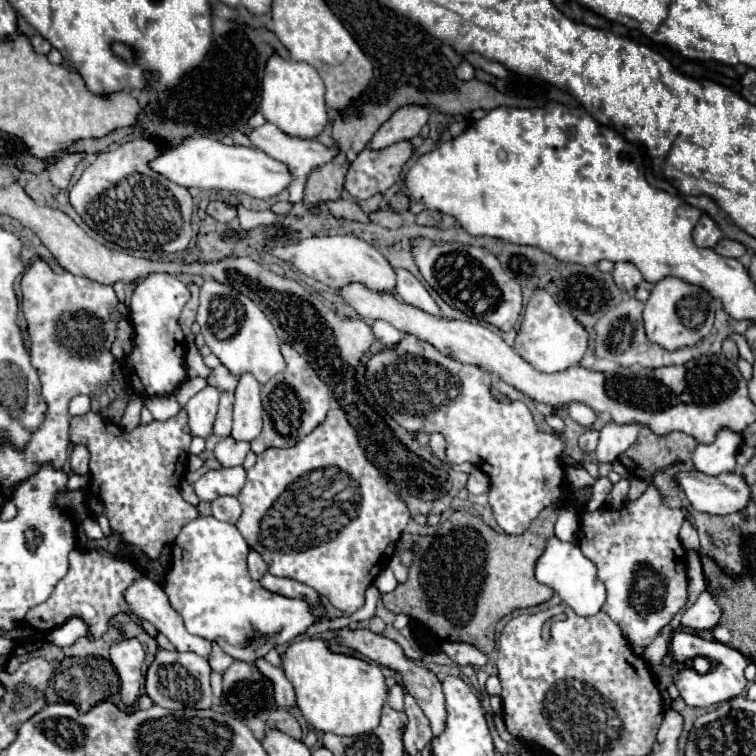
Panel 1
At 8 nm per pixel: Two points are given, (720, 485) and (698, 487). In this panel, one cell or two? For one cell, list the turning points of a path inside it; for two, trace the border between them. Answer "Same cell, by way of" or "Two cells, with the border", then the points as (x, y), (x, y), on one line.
Same cell, by way of (709, 489)

